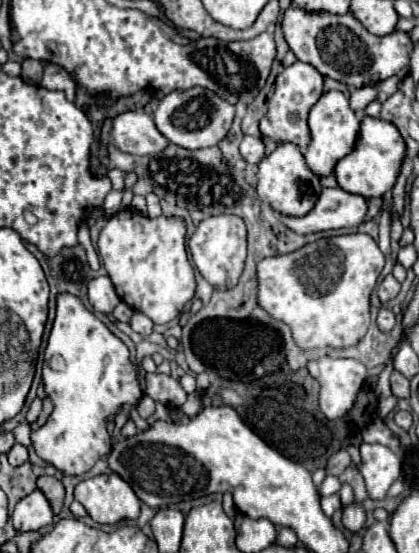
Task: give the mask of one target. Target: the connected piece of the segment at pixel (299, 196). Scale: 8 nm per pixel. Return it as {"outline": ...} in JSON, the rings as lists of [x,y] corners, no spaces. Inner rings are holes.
{"outline":[[[279,144],[269,156],[265,156],[259,162],[257,180],[259,180],[257,182],[259,198],[283,216],[305,216],[319,200],[319,192],[321,192],[319,176],[315,176],[307,168],[301,150],[295,144]]]}

